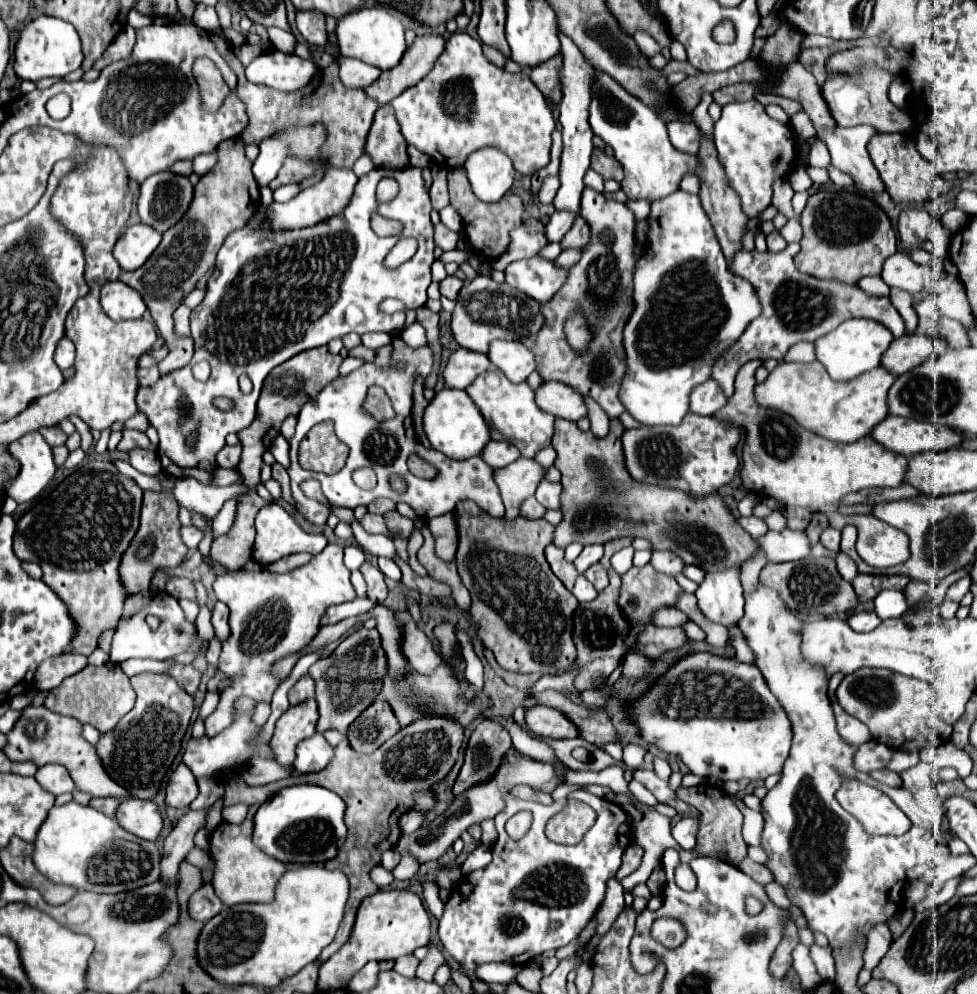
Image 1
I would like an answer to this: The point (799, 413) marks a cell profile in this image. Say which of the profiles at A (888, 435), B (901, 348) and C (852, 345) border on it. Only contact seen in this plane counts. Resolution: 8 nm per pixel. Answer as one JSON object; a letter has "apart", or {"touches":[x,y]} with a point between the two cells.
{"A":{"touches":[877,424]},"B":{"touches":[887,370]},"C":{"touches":[842,380]}}

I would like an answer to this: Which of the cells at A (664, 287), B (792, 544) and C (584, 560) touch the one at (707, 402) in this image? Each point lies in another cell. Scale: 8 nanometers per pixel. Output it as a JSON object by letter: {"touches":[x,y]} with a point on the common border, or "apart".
{"A":{"touches":[692,390]},"B":"apart","C":"apart"}

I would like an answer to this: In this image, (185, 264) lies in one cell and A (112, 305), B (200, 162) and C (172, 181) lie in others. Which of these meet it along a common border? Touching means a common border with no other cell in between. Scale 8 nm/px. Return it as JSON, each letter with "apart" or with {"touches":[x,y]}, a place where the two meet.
{"A":{"touches":[136,291]},"B":{"touches":[212,166]},"C":{"touches":[184,214]}}

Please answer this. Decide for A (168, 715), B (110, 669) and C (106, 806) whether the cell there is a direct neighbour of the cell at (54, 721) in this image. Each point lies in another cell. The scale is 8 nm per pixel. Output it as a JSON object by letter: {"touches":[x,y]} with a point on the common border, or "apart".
{"A":{"touches":[109,774]},"B":{"touches":[63,714]},"C":{"touches":[107,797]}}

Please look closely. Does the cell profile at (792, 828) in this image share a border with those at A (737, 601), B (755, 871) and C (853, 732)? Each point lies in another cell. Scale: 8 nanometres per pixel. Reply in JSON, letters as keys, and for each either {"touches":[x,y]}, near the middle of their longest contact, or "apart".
{"A":{"touches":[744,609]},"B":{"touches":[769,870]},"C":{"touches":[835,727]}}

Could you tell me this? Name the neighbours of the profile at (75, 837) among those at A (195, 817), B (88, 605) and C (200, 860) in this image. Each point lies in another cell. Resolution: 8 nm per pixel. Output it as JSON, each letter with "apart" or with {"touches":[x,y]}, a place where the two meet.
{"A":{"touches":[159,867]},"B":"apart","C":"apart"}

